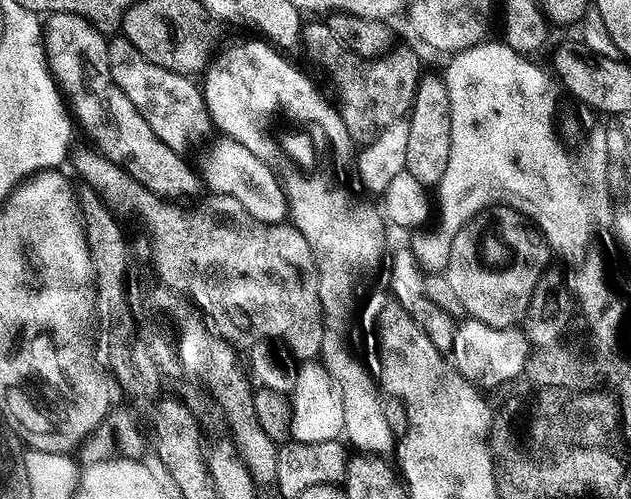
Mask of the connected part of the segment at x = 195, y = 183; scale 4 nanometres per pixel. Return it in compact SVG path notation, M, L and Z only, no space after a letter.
M89 24L88 28L94 34L95 39L85 39L85 43L79 43L76 46L79 48L79 57L87 57L87 63L89 63L89 73L91 73L89 91L97 91L96 99L104 112L113 111L113 115L117 115L117 123L121 123L121 129L123 129L121 135L125 135L125 137L115 137L111 145L119 157L117 159L127 166L128 172L139 183L141 181L147 187L151 192L148 194L154 195L156 198L175 203L180 200L178 197L197 196L199 187L201 188L200 174L195 174L187 166L188 158L184 154L165 147L165 143L161 143L161 139L157 139L153 127L149 127L148 122L141 123L141 119L137 119L139 110L133 103L129 103L128 96L121 91L112 77L112 67L109 65L108 45L110 40L108 36L100 32L93 24Z

